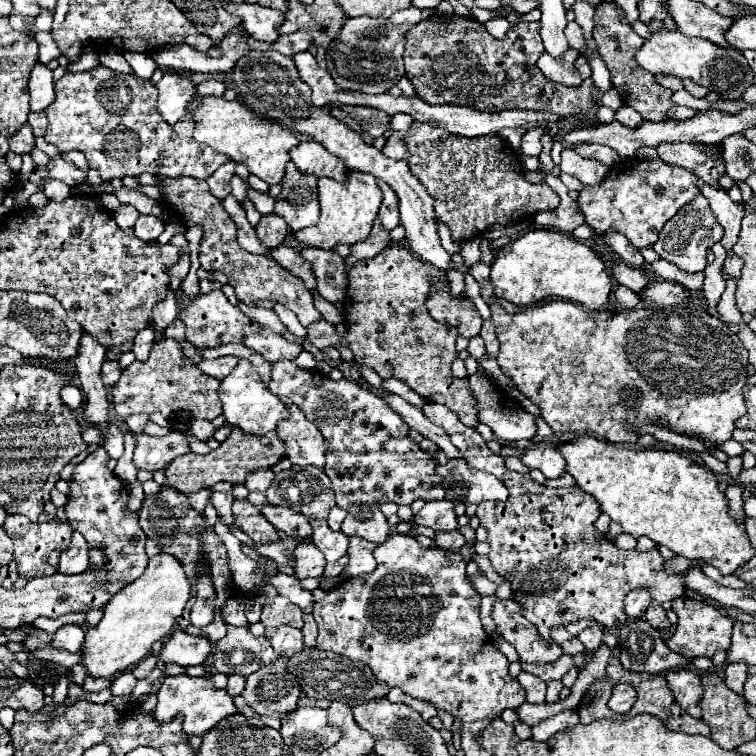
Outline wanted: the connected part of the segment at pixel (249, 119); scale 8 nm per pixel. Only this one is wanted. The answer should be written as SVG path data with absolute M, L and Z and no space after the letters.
M202 97L192 117L196 121L194 139L198 143L226 153L236 163L244 163L256 177L264 179L268 185L278 185L282 181L284 165L290 161L288 151L300 145L300 139L290 129L256 115L240 101L226 101L222 97Z

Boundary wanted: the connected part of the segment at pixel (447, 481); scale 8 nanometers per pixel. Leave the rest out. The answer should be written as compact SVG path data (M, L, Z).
M450 459L446 465L438 465L436 473L444 481L448 501L460 501L464 505L470 505L482 503L486 499L508 499L508 489L502 485L502 481L494 479L488 473L472 471L472 467L468 467L464 459Z

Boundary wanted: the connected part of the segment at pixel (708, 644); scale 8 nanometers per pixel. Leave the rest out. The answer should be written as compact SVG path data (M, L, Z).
M680 597L672 601L672 609L678 615L678 623L668 639L668 647L680 655L684 655L686 659L694 659L694 657L712 657L714 651L718 649L730 649L730 635L732 635L732 625L734 621L726 615L720 613L720 609L712 607L710 603L700 603L688 597Z

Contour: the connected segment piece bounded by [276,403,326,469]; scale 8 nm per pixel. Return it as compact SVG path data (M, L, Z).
M292 403L288 405L289 418L278 423L278 437L286 445L286 459L290 459L292 465L306 467L306 465L316 465L324 467L324 438L318 431L318 427L310 421L306 421L304 413L294 407Z

